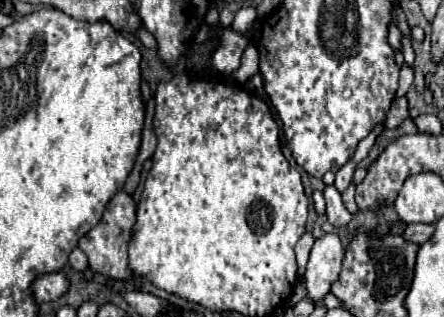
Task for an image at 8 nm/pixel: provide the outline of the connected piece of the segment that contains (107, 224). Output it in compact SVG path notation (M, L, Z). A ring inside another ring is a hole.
M119 191L107 205L101 221L97 227L93 227L81 241L79 247L83 249L83 253L89 257L89 265L93 271L103 273L107 277L115 277L115 279L139 279L131 267L129 267L129 259L127 259L127 243L131 239L131 231L135 225L135 203L131 199L131 195L127 195L125 191Z

